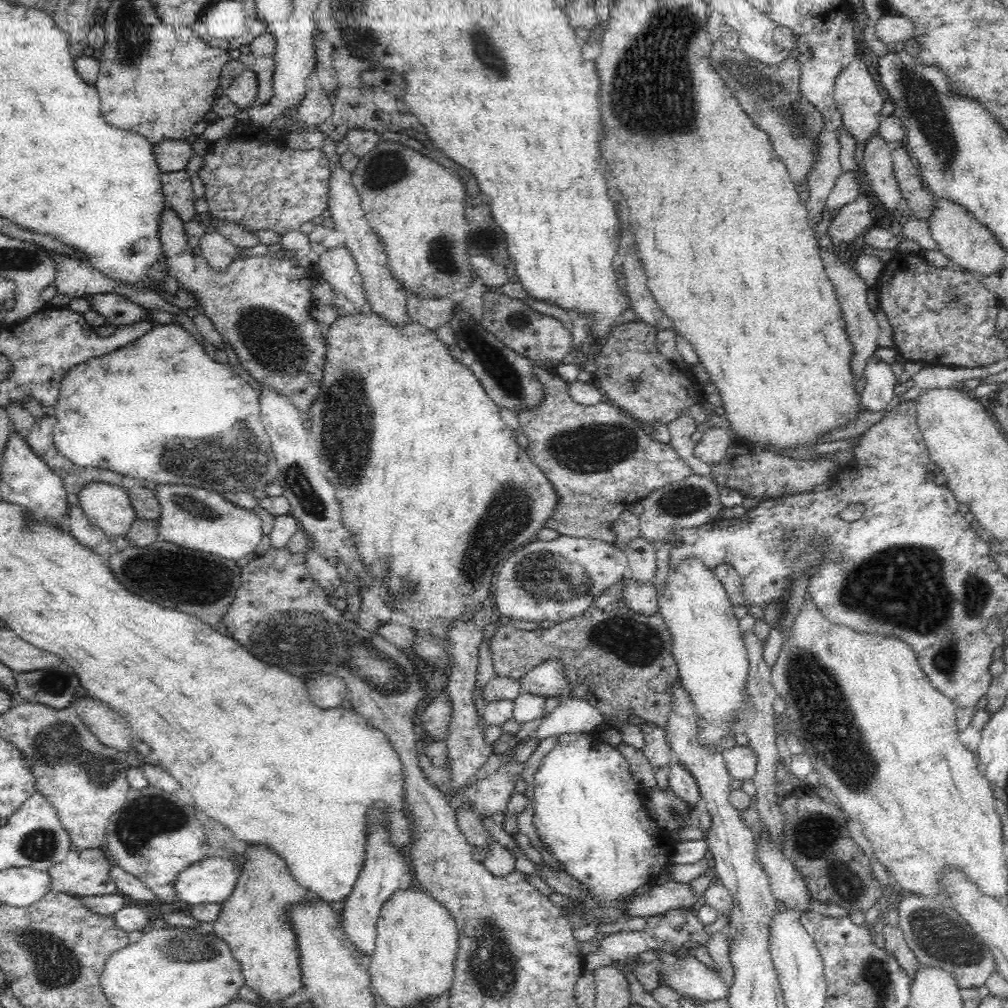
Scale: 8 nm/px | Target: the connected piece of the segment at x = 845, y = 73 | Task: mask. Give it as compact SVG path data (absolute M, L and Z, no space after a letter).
M859 57L849 62L838 74L834 82L833 99L839 112L842 113L844 129L847 129L856 141L866 143L879 130L878 114L885 101L868 68Z

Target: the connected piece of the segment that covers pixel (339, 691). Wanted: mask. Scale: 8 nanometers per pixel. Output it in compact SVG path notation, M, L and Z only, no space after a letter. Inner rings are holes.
M320 675L316 680L305 680L310 700L321 709L340 707L347 697L347 685L342 678Z

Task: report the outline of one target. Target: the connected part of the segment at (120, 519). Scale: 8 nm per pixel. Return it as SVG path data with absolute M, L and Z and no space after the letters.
M90 483L79 492L78 496L80 507L86 513L88 520L114 537L126 536L132 528L133 522L138 519L128 491L122 487L110 483Z

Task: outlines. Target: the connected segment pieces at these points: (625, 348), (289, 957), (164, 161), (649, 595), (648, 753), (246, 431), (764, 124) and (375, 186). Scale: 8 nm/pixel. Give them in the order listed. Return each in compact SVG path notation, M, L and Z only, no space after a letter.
M638 320L630 321L616 329L610 338L600 345L597 352L598 371L595 381L600 385L600 391L604 394L604 398L608 398L608 402L612 402L620 409L628 412L639 422L650 424L655 420L655 422L667 425L688 410L688 404L692 402L688 390L692 390L692 388L688 388L687 372L680 370L662 356L657 345L657 331L657 328Z
M250 846L250 850L246 850L246 858L248 858L248 862L240 872L240 878L237 878L238 884L236 884L230 898L221 903L221 913L213 922L211 929L218 938L228 945L230 953L240 963L244 984L269 1004L272 1002L280 1004L283 999L300 992L302 989L296 935L294 935L289 918L286 917L286 910L310 899L311 895L305 888L299 886L294 877L290 875L284 859L278 857L276 853L272 853L268 847Z
M166 140L153 146L156 163L162 173L179 172L186 169L195 155L191 144L182 140Z
M627 575L623 578L623 596L626 605L631 610L638 611L638 615L654 616L660 614L660 604L654 584L634 582Z
M644 721L638 727L646 738L646 748L644 748L643 754L648 759L650 766L656 771L669 768L674 753L667 744L664 729L648 723L648 721Z
M156 325L140 338L130 342L128 346L110 352L106 356L94 356L86 362L80 362L69 368L60 380L58 388L58 400L55 405L56 424L53 430L53 441L55 447L68 460L79 467L94 466L94 468L108 468L112 472L139 478L141 481L149 480L162 483L174 483L184 486L195 486L201 489L223 492L252 492L253 490L264 489L272 482L278 474L278 467L274 453L272 453L271 442L267 435L263 420L261 419L258 394L249 383L241 376L238 376L231 367L222 365L211 359L202 347L198 344L191 333L188 333L180 325Z
M710 42L708 61L714 71L737 98L738 104L759 130L769 136L775 154L782 160L790 172L793 182L806 184L806 176L810 174L815 164L815 141L823 130L820 111L810 105L798 89L800 66L794 57L788 57L781 65L764 65L760 61L740 52L740 60L728 59L728 52L718 42Z
M382 139L370 154L359 160L351 177L361 199L361 210L384 245L391 274L401 282L406 294L416 295L418 299L452 298L456 292L464 295L464 291L472 285L473 278L466 250L466 237L470 230L469 222L464 218L467 193L460 176L413 148Z

